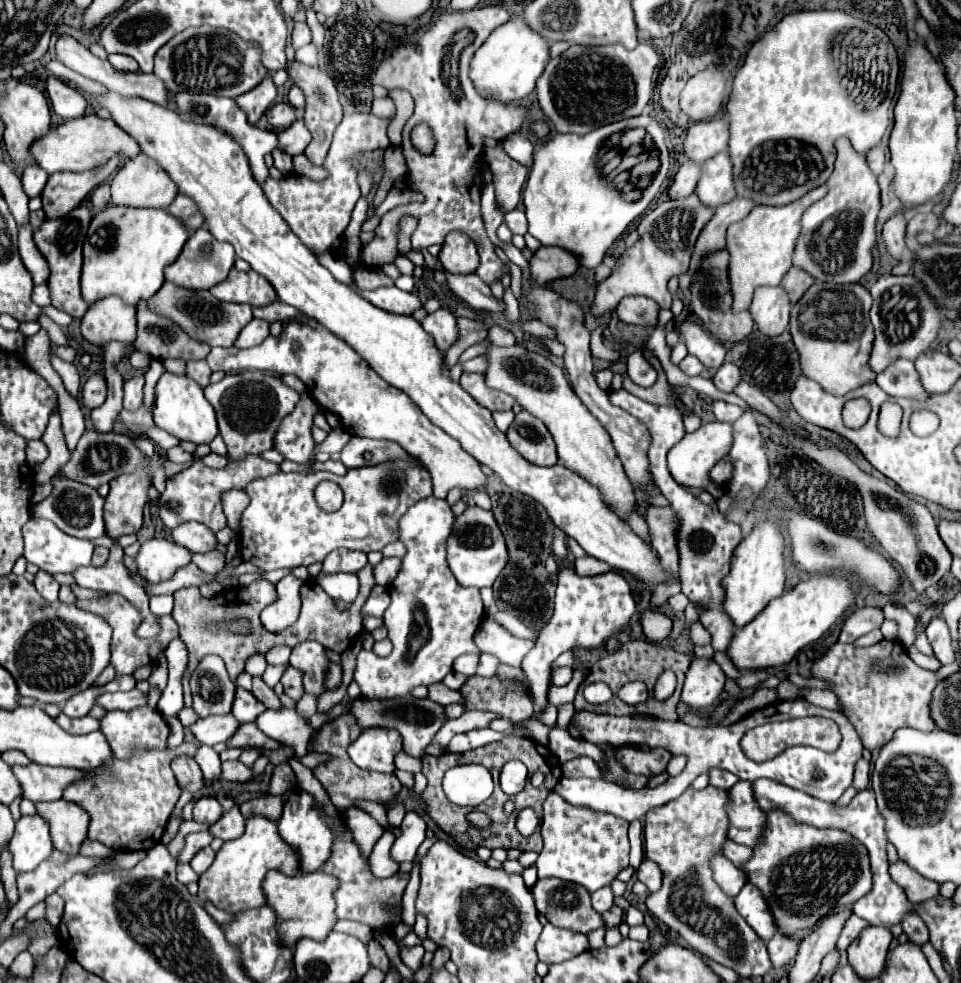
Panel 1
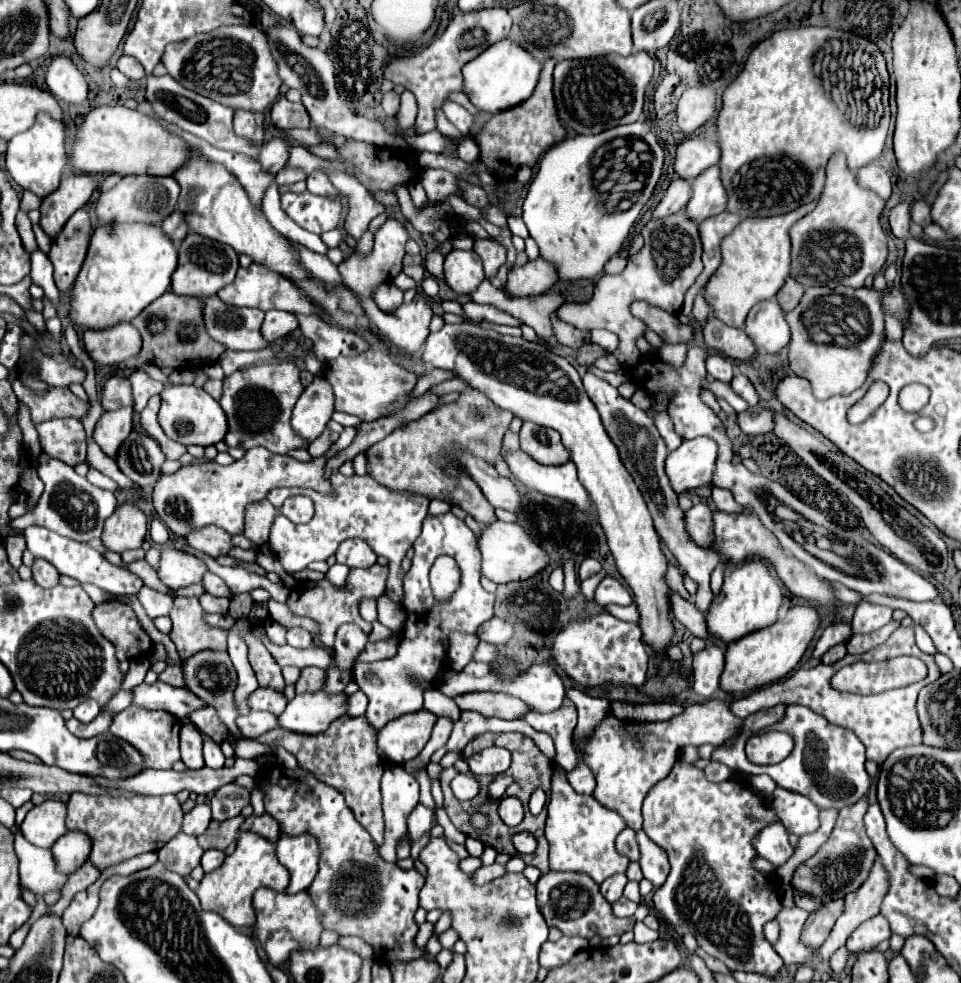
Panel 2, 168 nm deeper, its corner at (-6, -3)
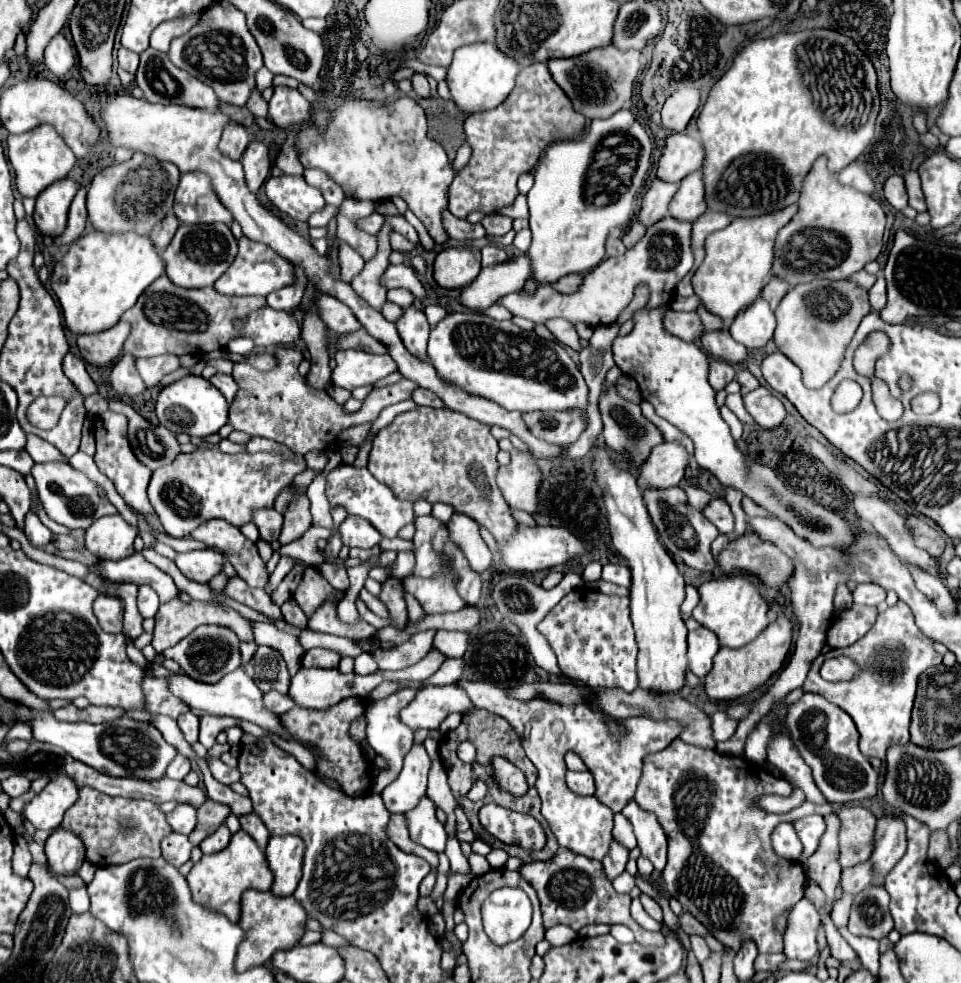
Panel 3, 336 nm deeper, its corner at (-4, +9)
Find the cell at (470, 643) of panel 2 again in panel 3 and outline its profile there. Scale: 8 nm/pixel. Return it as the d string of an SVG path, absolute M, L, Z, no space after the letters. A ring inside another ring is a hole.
M440 554L442 572L430 578L406 578L404 588L420 602L426 614L434 612L458 612L466 604L456 590L458 574L452 570L452 558Z

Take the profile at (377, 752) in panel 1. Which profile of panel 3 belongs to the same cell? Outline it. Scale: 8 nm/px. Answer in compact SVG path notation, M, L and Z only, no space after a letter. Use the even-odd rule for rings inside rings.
M426 686L416 698L400 710L400 720L412 730L438 730L450 712L468 712L472 702L458 686Z

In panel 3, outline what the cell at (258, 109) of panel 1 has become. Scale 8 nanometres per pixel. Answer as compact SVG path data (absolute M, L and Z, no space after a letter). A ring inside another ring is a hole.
M230 120L222 132L220 150L222 150L222 154L226 152L226 156L230 156L232 160L240 160L248 142L250 142L248 128L244 124L240 124L238 120Z

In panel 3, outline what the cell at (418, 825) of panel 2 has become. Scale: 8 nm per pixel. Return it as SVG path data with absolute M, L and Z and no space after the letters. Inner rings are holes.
M412 746L404 758L400 776L388 784L382 792L382 800L388 810L410 810L418 806L418 800L426 796L426 776L430 770L430 758L424 746Z

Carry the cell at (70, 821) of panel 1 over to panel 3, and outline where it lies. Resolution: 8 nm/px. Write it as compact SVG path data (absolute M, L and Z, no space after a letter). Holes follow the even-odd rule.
M60 826L46 840L46 858L54 874L76 874L86 860L86 846L78 834Z

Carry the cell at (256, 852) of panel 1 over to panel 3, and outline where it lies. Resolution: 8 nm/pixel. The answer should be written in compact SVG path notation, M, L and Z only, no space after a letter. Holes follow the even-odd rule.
M238 830L222 852L202 856L202 860L198 864L194 864L194 868L190 870L186 880L190 884L194 902L208 904L208 908L226 914L232 922L238 922L240 910L242 910L240 908L242 892L248 888L270 890L270 886L274 882L274 874L266 864L264 852L258 848L258 844L254 844L254 838L250 838L250 834L246 834L244 830Z

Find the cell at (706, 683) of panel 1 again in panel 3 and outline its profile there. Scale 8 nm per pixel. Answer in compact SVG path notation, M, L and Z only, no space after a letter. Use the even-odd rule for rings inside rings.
M708 628L688 632L688 662L698 678L704 678L712 670L712 658L718 650L718 636Z

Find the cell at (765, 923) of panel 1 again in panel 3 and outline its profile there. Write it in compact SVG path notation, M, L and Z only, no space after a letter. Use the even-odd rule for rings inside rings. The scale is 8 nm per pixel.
M802 898L788 916L788 928L784 934L786 958L810 960L818 953L816 935L820 916L808 898Z

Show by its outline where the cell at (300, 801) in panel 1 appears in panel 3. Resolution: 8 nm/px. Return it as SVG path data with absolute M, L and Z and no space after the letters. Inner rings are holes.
M272 836L266 846L266 860L274 872L272 892L278 896L290 896L302 876L304 844L300 836Z

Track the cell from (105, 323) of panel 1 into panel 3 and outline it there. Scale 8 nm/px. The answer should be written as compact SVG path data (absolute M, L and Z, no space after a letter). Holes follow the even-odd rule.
M120 320L116 326L98 334L80 334L78 348L80 354L94 366L112 362L122 354L122 344L130 334L130 324Z

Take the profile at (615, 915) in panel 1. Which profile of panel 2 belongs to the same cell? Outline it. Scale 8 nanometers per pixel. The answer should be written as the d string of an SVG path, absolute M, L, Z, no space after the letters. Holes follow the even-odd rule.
M624 896L612 904L612 908L614 908L614 914L616 914L616 916L634 916L636 906L638 906L636 902L632 902L632 900L624 898Z

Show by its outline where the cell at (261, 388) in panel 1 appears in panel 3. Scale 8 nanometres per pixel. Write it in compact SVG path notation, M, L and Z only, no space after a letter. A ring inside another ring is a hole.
M276 348L274 354L276 366L272 370L258 370L248 360L242 360L234 364L232 378L240 386L238 396L230 404L230 416L228 422L234 430L246 432L248 436L262 436L274 442L280 442L288 446L296 454L306 454L308 450L328 450L336 444L338 434L354 424L374 422L382 408L410 400L412 392L416 390L416 384L412 380L400 380L392 386L380 388L376 392L370 392L366 400L362 402L362 408L354 414L346 414L342 406L338 406L326 392L312 392L304 384L304 378L298 374L298 364L302 362L302 352L298 348Z

